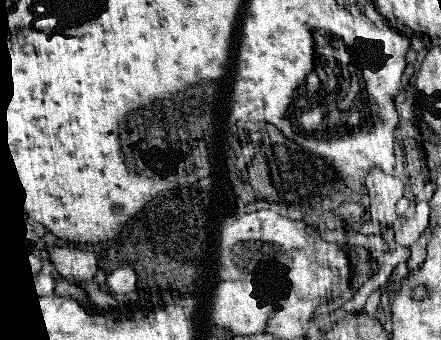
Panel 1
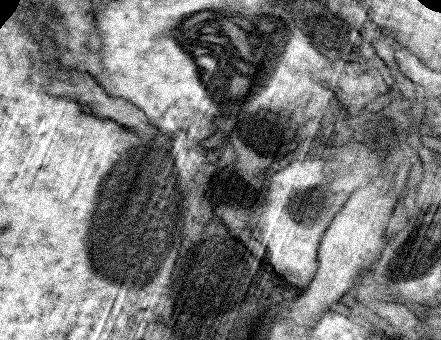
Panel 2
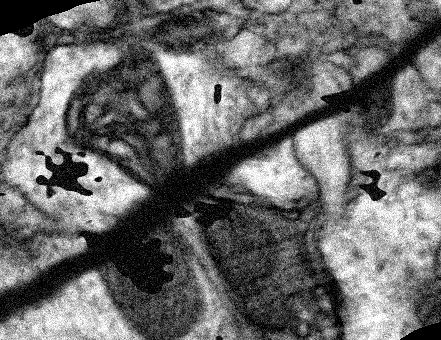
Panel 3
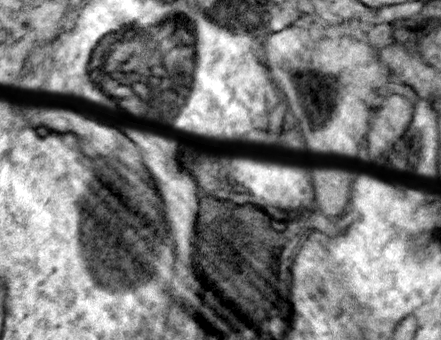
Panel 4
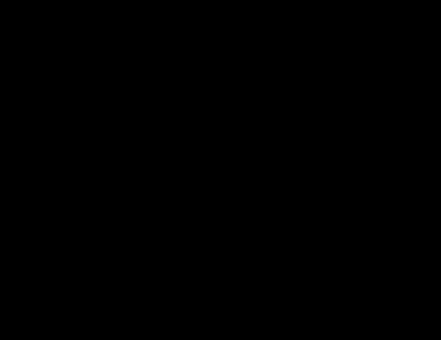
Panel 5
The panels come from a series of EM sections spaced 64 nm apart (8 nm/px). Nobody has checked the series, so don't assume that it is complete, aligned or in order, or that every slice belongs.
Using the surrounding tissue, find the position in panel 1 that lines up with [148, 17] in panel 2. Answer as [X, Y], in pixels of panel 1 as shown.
[318, 10]

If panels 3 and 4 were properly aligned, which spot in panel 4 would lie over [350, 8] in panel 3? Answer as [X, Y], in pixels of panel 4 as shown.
[394, 54]

